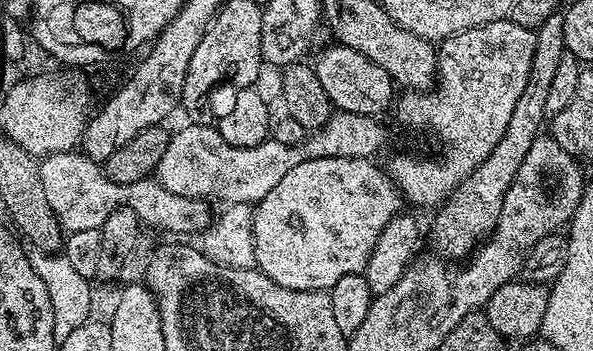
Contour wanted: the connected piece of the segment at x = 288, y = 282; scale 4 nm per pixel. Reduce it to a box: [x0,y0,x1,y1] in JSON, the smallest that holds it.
[252,157,402,291]

